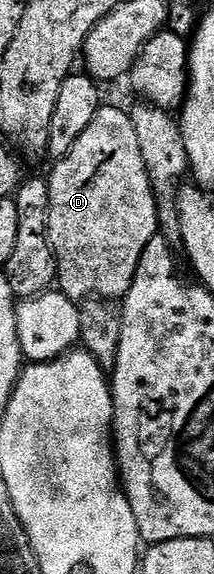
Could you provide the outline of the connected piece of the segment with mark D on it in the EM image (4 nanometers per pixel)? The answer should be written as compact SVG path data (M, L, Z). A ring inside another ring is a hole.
M104 104L91 119L91 127L75 139L75 147L54 165L57 166L47 174L50 191L48 235L57 258L60 292L78 303L90 299L124 298L133 286L135 271L147 243L159 233L157 197L149 182L147 167L143 167L139 135L135 135L135 123L131 122L129 113Z

